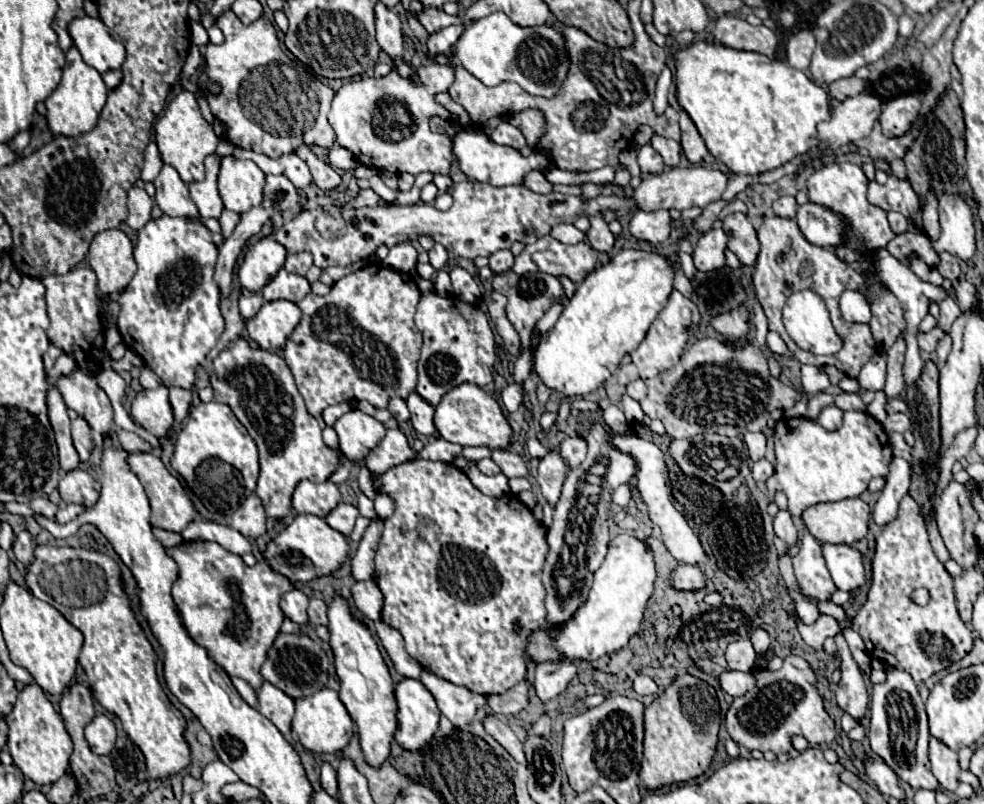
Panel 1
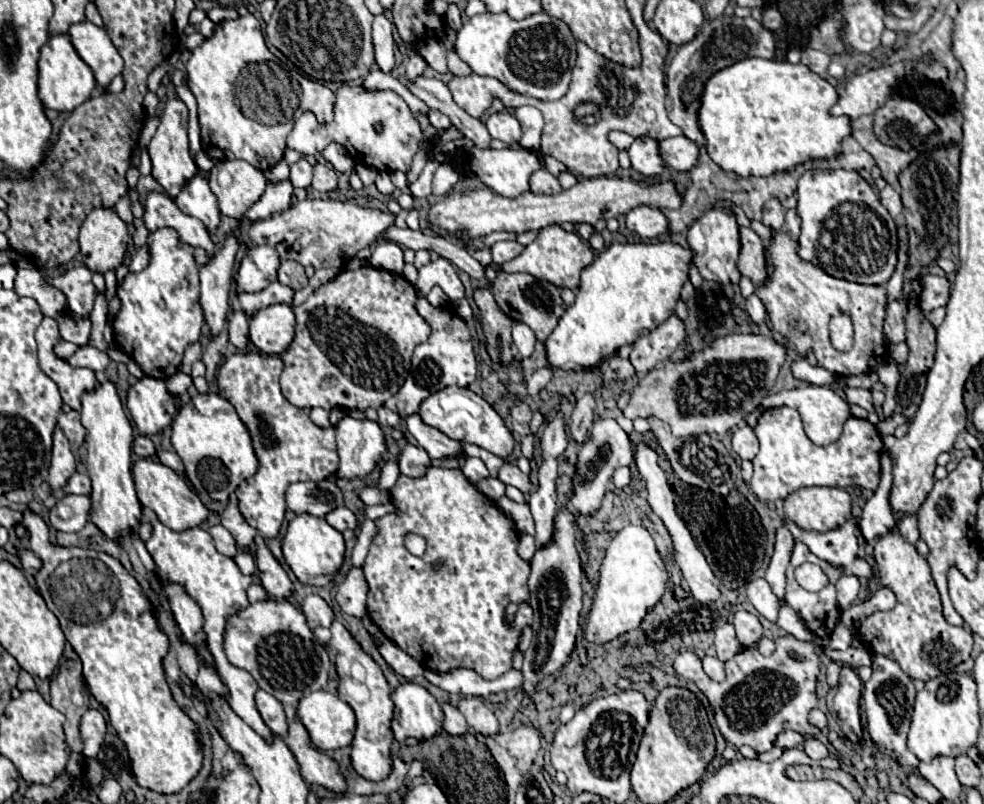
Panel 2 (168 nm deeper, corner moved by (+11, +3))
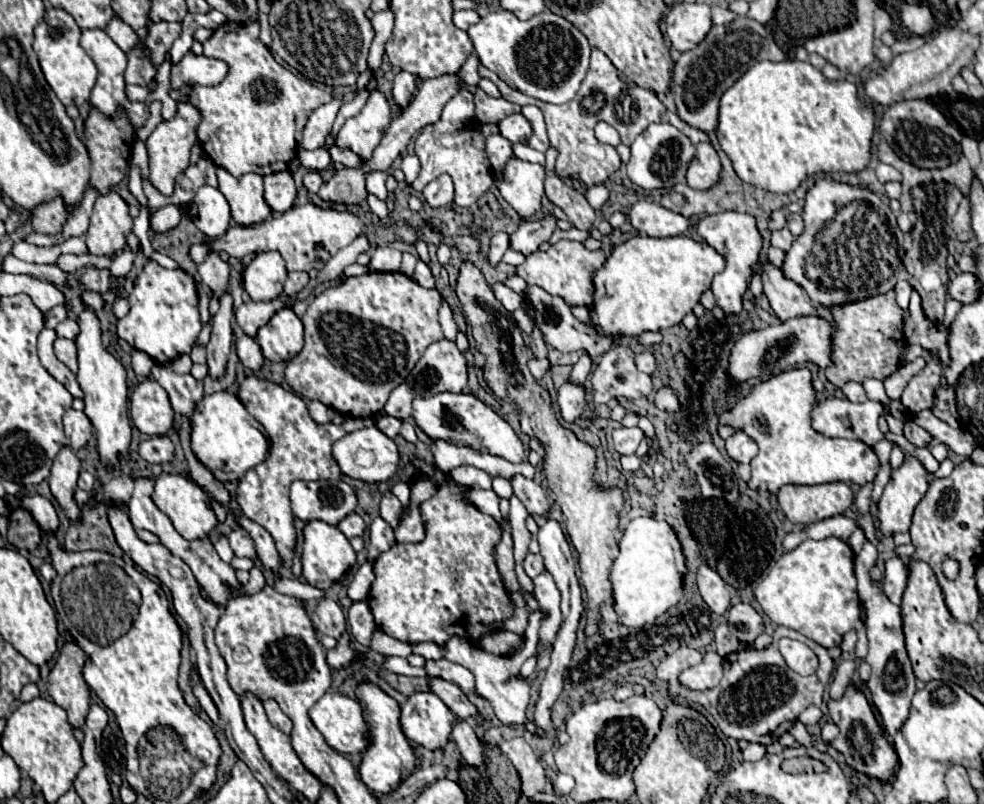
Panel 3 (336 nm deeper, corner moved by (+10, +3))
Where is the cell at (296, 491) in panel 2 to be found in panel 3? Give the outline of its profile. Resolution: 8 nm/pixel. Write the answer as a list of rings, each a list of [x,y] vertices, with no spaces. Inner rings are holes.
[[[344,480],[294,482],[290,486],[292,512],[302,522],[322,520],[336,526],[356,508],[356,494]]]

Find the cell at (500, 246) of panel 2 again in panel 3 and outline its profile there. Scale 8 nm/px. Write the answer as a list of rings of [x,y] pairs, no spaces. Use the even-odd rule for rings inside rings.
[[[550,212],[542,214],[542,218],[536,220],[524,220],[520,228],[510,236],[510,248],[528,256],[536,252],[542,242],[548,242],[554,230],[556,230],[556,216]]]

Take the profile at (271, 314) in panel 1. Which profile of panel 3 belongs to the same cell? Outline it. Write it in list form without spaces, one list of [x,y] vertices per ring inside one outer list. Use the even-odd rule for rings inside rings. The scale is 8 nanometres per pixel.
[[[282,308],[258,330],[256,342],[260,344],[266,360],[288,362],[304,346],[302,322],[290,308]]]

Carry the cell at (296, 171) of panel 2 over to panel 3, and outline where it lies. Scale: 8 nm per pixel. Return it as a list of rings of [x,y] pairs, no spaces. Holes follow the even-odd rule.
[[[306,172],[304,176],[304,186],[308,188],[308,192],[318,192],[322,186],[322,178],[318,172]]]

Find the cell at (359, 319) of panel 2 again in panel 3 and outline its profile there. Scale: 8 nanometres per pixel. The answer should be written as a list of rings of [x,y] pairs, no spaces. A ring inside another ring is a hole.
[[[366,272],[362,276],[346,278],[342,284],[324,290],[310,302],[306,314],[302,316],[306,344],[288,364],[286,382],[302,398],[318,400],[340,414],[372,418],[384,408],[390,392],[406,380],[416,362],[422,358],[422,352],[432,342],[444,338],[438,324],[440,306],[442,294],[438,288],[422,288],[400,272]]]

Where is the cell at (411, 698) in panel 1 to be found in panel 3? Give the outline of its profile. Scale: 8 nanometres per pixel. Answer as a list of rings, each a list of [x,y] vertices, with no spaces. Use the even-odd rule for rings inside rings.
[[[414,692],[402,706],[402,730],[408,740],[428,750],[444,748],[456,716],[432,692]]]

